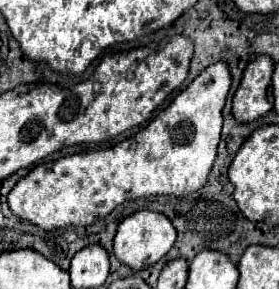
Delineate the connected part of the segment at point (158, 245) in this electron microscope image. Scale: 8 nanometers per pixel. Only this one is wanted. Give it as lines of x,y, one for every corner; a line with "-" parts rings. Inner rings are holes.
142,210
142,212
130,214
128,218
124,218
118,224
118,230
114,236
114,256
122,264
126,264
138,272
138,270
150,268
160,258
164,258
170,252
170,248
174,246
174,242
176,242
176,230
172,226
172,222
164,214

